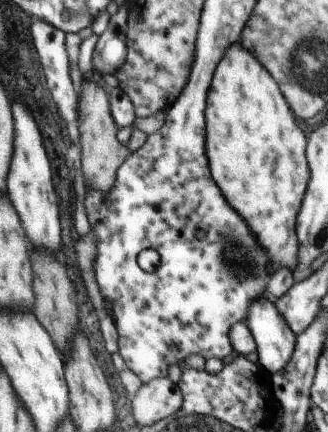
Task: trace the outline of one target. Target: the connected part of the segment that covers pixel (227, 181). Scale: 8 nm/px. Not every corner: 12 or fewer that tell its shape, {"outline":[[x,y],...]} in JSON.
{"outline":[[241,43],[209,93],[209,169],[297,263],[309,167],[269,71]]}

